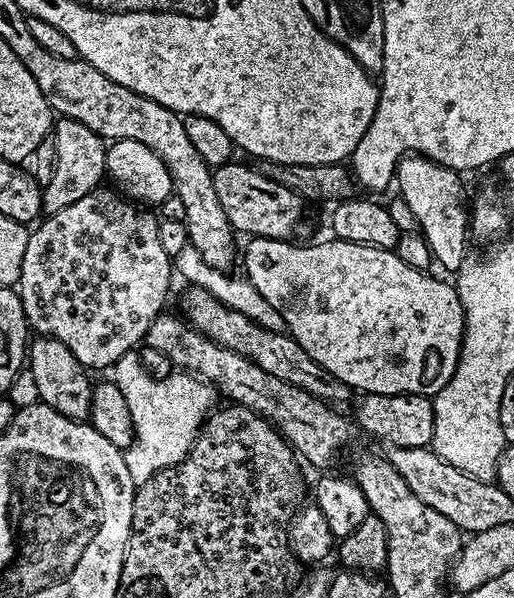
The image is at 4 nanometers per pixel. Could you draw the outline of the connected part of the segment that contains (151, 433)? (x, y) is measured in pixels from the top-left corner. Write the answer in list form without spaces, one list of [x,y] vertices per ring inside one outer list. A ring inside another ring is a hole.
[[[132,352],[121,356],[121,360],[115,362],[113,381],[121,388],[121,396],[125,396],[129,404],[129,416],[133,416],[135,441],[123,450],[123,459],[125,464],[129,464],[129,476],[133,476],[133,480],[138,484],[149,480],[159,470],[183,461],[184,456],[191,451],[191,446],[199,434],[199,427],[207,421],[208,414],[216,405],[217,391],[210,382],[204,382],[202,378],[186,372],[171,372],[175,374],[169,375],[168,378],[154,378],[153,375],[147,374],[137,355],[138,353]]]

